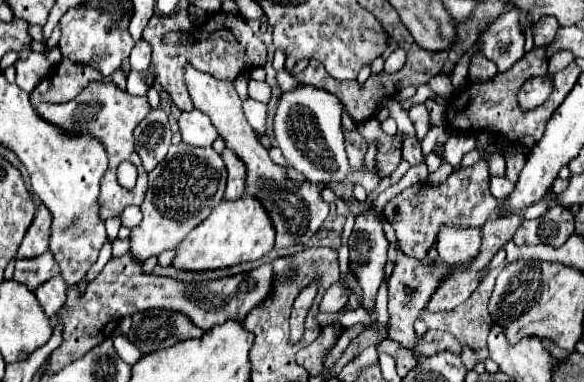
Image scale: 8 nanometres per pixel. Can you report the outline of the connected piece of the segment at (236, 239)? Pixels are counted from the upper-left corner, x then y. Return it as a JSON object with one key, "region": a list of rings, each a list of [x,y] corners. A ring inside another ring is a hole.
{"region":[[[245,194],[237,200],[221,200],[211,216],[203,220],[185,240],[177,246],[177,256],[173,266],[185,270],[211,270],[211,268],[227,268],[247,260],[259,260],[263,254],[273,250],[275,246],[275,226],[271,222],[269,212],[263,204]]]}

